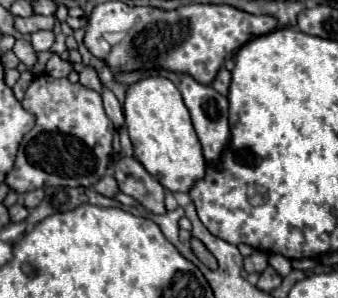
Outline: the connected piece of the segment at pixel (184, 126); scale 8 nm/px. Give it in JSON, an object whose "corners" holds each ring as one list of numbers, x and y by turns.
{"corners":[[145,77,125,91,125,125,133,143,135,159,165,189,187,193,195,179,203,177,205,157,193,129,181,91,167,77]]}

